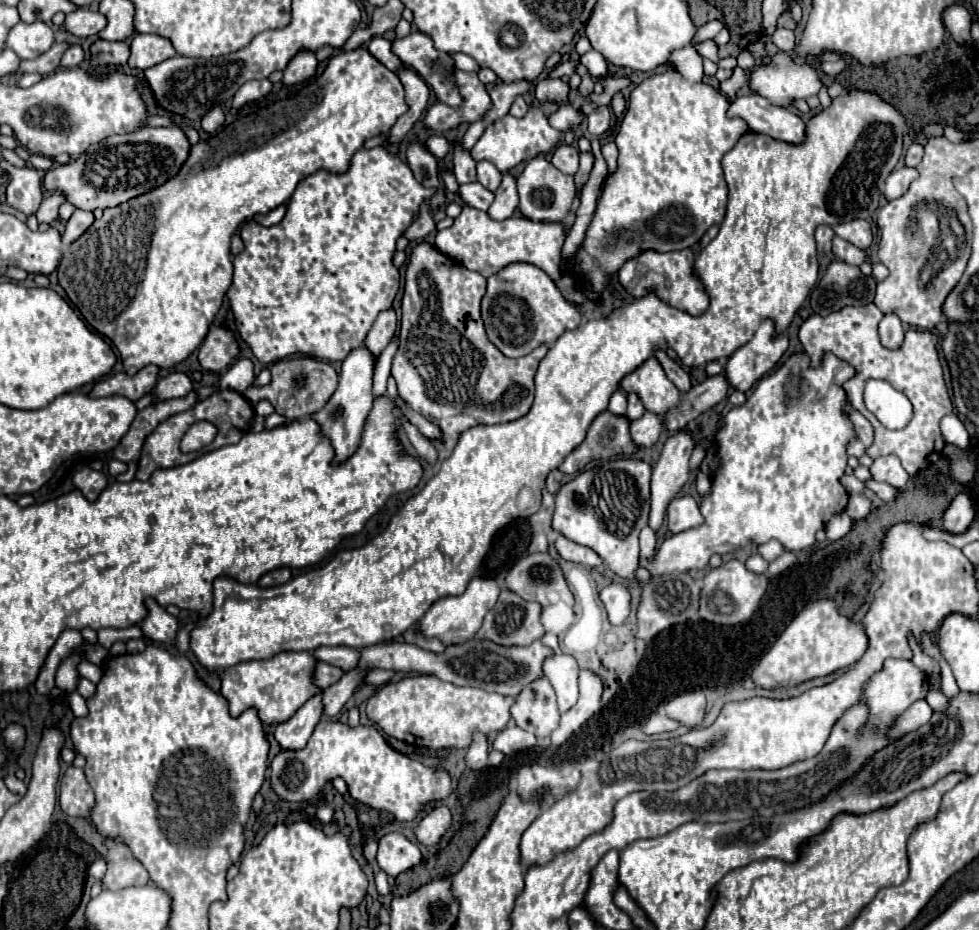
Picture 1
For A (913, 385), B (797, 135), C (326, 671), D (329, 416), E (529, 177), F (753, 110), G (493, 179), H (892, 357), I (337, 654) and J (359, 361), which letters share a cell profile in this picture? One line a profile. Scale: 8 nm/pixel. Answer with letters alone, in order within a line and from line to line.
A H
B F
C
D J
E
G
I

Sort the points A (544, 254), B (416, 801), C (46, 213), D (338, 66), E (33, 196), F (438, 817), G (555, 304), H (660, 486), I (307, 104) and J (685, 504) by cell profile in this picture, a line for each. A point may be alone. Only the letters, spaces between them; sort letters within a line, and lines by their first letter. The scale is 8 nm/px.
A
B
C
D I
E
F
G
H
J

